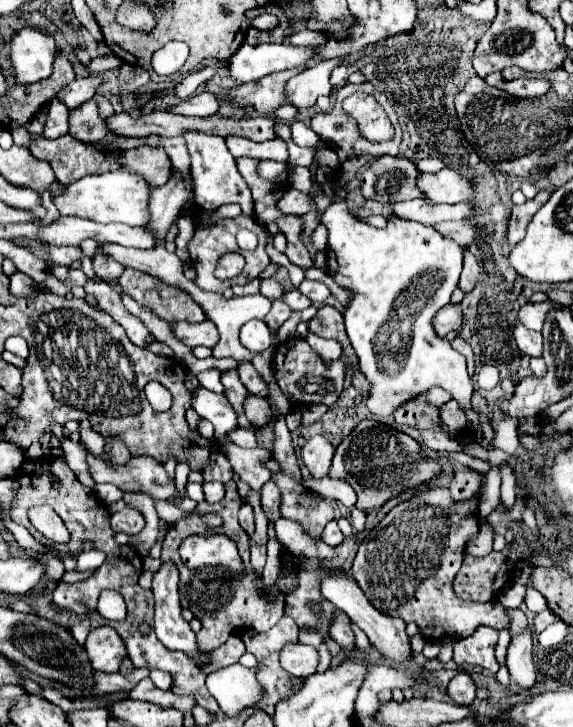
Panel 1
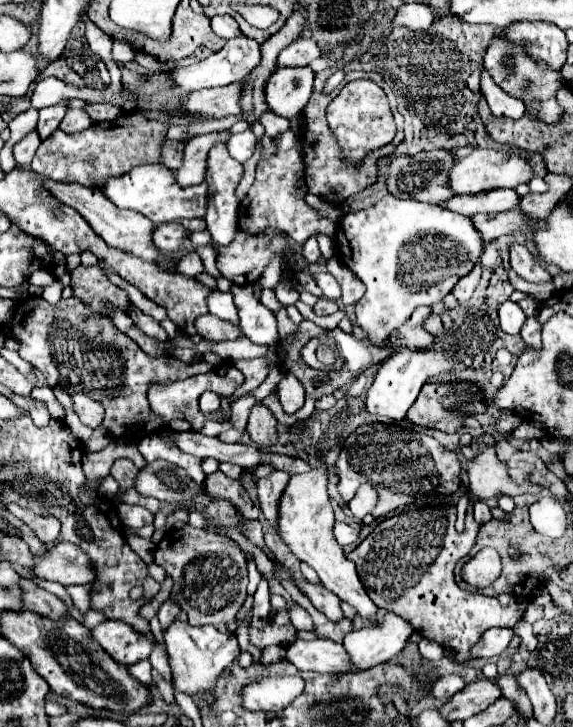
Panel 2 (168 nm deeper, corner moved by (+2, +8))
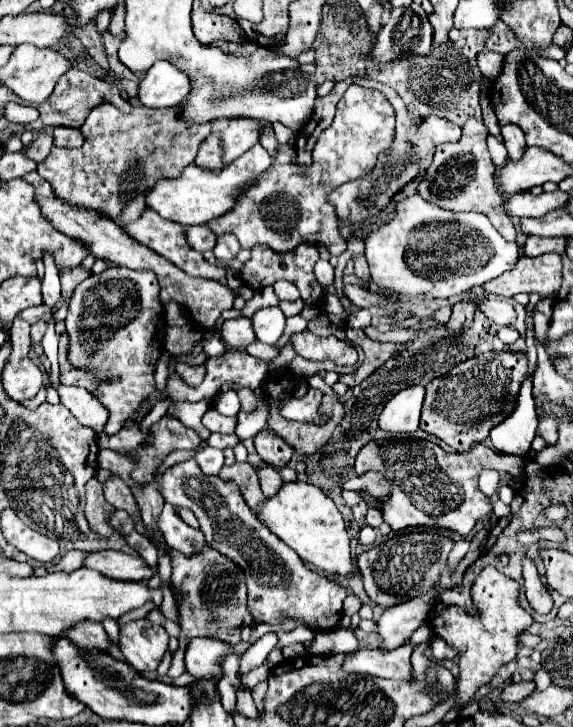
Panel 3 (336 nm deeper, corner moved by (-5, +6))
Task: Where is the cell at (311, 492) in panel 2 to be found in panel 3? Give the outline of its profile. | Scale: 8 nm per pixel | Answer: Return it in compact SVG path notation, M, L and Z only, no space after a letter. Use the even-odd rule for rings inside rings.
M285 483L273 499L265 499L257 509L259 519L289 545L307 565L327 575L353 575L353 559L349 549L349 535L343 515L335 507L333 499L311 483Z

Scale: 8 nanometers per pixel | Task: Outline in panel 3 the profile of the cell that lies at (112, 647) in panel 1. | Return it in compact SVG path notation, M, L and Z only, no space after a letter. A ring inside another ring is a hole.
M137 619L119 629L119 649L125 661L139 673L155 671L167 649L169 635L149 619Z

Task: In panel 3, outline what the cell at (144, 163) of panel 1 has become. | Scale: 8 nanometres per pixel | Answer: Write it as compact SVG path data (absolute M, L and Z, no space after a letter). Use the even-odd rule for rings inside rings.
M211 133L199 147L197 159L193 165L199 165L203 169L219 169L221 165L221 145L219 145L219 133Z

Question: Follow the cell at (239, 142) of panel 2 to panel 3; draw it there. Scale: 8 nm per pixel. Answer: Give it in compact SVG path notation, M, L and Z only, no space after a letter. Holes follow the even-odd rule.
M255 143L249 151L245 151L239 159L235 159L231 165L223 167L221 173L205 173L201 167L185 167L185 171L177 179L159 179L153 189L145 193L145 203L149 209L157 211L163 219L181 223L181 225L203 225L215 217L225 215L231 211L237 203L239 189L257 173L265 171L271 165L269 153L261 147L261 143Z

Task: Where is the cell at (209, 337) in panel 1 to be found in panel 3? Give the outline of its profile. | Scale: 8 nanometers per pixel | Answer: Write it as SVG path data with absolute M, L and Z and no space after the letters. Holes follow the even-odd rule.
M237 317L231 321L223 321L219 335L225 345L231 349L245 349L249 343L255 341L255 333L251 327L251 319L247 317Z

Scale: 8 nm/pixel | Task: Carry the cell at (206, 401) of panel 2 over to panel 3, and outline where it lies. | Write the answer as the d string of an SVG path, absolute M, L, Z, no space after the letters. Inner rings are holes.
M225 391L225 395L217 395L214 408L224 416L236 416L241 410L237 393L235 391Z

